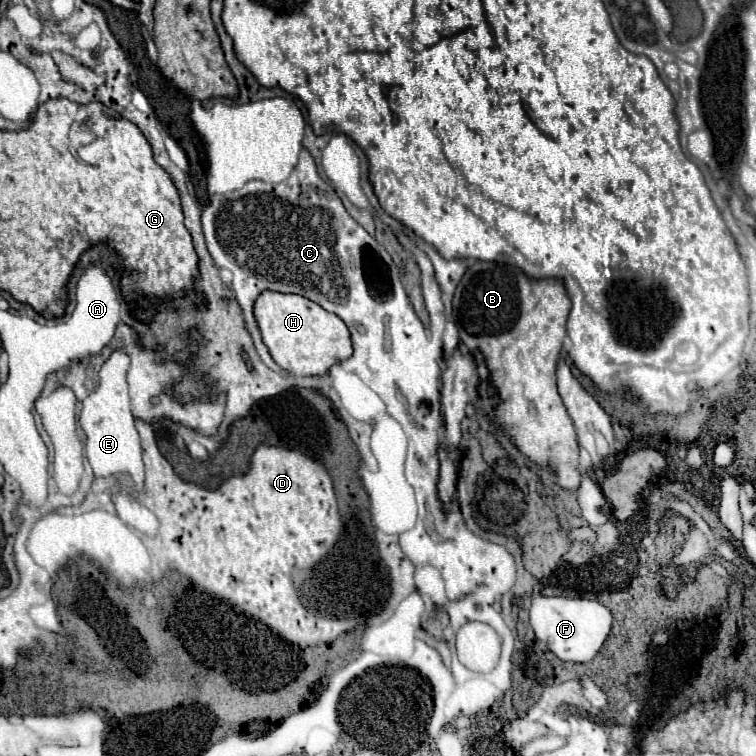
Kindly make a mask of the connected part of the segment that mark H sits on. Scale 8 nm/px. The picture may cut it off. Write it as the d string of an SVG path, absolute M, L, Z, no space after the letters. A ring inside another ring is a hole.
M265 291L255 301L255 317L275 363L295 377L323 377L329 369L353 355L353 343L343 319L301 295Z

